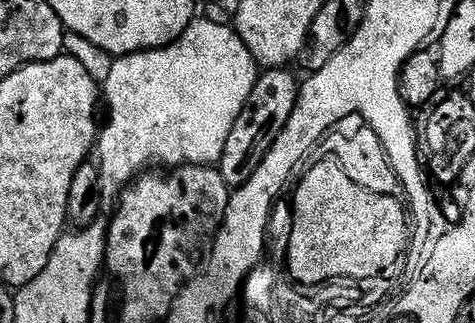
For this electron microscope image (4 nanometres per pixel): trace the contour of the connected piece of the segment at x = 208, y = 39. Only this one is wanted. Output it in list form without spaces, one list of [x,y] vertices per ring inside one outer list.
[[[202,18],[192,20],[190,26],[184,30],[179,40],[175,40],[164,48],[151,48],[148,52],[134,52],[128,56],[120,56],[113,59],[105,50],[93,46],[93,42],[89,42],[89,38],[81,38],[76,32],[67,32],[64,35],[63,52],[66,55],[77,58],[77,62],[81,62],[81,66],[85,66],[85,70],[89,70],[89,74],[96,82],[102,82],[101,96],[104,101],[107,99],[107,108],[111,111],[107,116],[107,125],[104,128],[102,125],[101,131],[97,136],[99,187],[104,193],[112,192],[112,194],[118,194],[140,174],[146,173],[148,170],[162,169],[159,168],[162,164],[165,166],[164,169],[167,170],[174,170],[185,164],[214,165],[221,158],[222,151],[225,150],[225,142],[228,142],[230,131],[233,130],[233,124],[237,121],[241,110],[245,109],[245,104],[249,101],[249,94],[252,93],[257,79],[257,65],[253,54],[249,54],[245,42],[241,42],[241,38],[235,33],[234,27],[230,23],[218,24],[215,20],[202,20]]]

